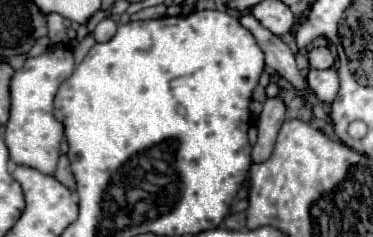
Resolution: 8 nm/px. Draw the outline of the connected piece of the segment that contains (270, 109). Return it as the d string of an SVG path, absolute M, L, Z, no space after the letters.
M280 97L268 99L264 103L264 109L258 117L258 141L252 147L252 163L262 163L272 155L276 135L284 123L284 115L286 115L286 107L280 101Z

